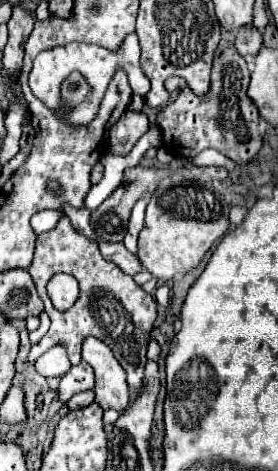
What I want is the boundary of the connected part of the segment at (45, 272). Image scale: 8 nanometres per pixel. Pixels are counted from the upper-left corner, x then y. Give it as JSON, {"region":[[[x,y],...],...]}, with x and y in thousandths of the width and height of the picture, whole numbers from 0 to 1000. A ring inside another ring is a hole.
{"region":[[[219,463],[205,480],[176,493],[140,497],[133,518],[126,518],[126,544],[104,565],[104,582],[133,607],[133,620],[162,645],[162,662],[183,675],[183,696],[176,705],[112,735],[97,775],[126,773],[126,764],[169,747],[183,735],[227,726],[241,735],[241,752],[263,777],[291,769],[291,726],[313,713],[342,713],[371,722],[457,790],[457,815],[464,828],[486,832],[486,841],[507,832],[514,798],[522,798],[522,764],[529,764],[529,730],[536,730],[536,709],[550,701],[550,684],[565,675],[565,645],[543,624],[529,624],[471,586],[450,586],[421,561],[385,556],[342,510],[320,510],[313,501],[291,501],[241,463]],[[183,582],[255,582],[277,590],[291,603],[291,628],[263,654],[241,662],[212,662],[191,654],[162,611],[169,599],[183,594]]]}

